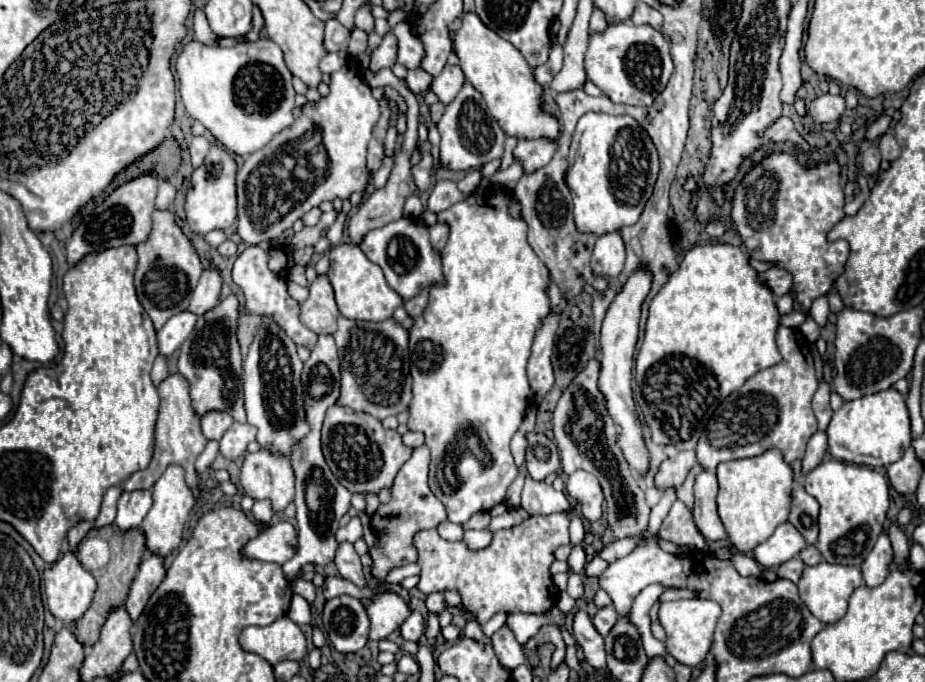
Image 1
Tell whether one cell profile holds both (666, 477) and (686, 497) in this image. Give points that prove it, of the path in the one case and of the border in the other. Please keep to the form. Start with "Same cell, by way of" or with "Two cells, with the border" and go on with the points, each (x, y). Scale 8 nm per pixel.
Two cells, with the border (675, 490), (678, 490), (684, 484), (684, 481), (686, 481), (687, 476), (690, 474), (690, 471), (697, 464)

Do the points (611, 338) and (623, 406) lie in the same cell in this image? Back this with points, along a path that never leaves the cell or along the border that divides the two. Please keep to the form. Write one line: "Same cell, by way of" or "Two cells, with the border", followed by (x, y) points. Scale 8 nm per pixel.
Same cell, by way of (613, 397)

